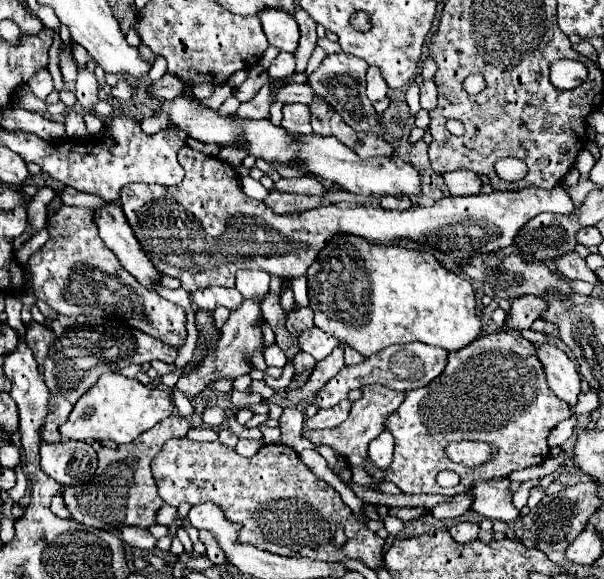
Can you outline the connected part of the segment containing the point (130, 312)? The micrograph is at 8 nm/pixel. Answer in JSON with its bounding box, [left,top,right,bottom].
[28,206,186,348]

